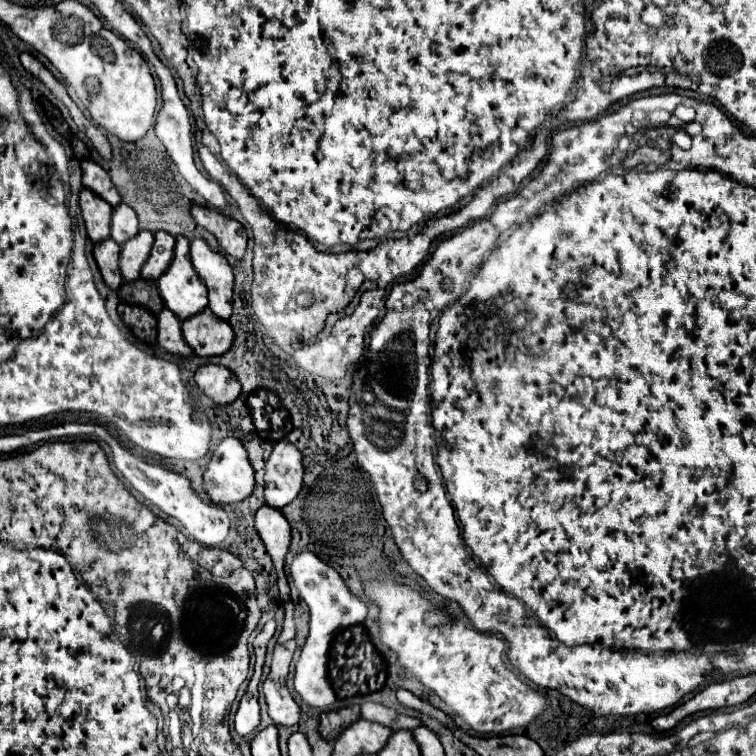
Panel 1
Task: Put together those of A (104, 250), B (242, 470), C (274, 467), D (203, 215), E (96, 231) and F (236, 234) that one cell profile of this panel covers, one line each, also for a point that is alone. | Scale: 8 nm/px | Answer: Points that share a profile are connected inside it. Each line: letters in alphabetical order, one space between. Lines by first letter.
A
B
C
D F
E

